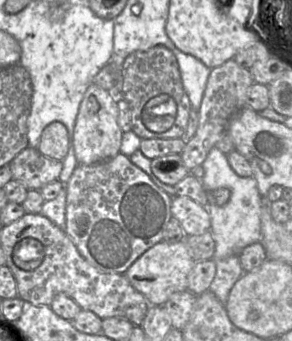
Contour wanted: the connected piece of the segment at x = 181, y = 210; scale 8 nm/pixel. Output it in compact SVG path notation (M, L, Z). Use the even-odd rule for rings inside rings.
M187 196L172 197L171 215L180 223L186 236L210 231L211 220L207 207Z

